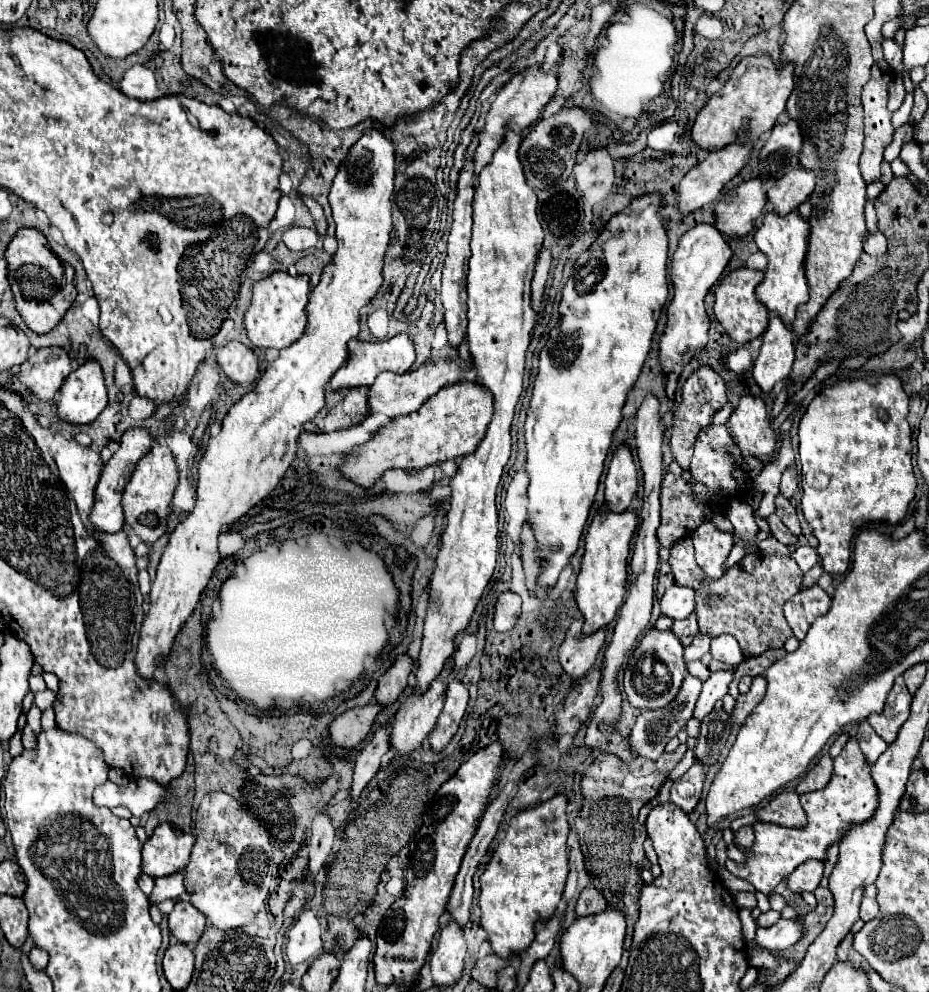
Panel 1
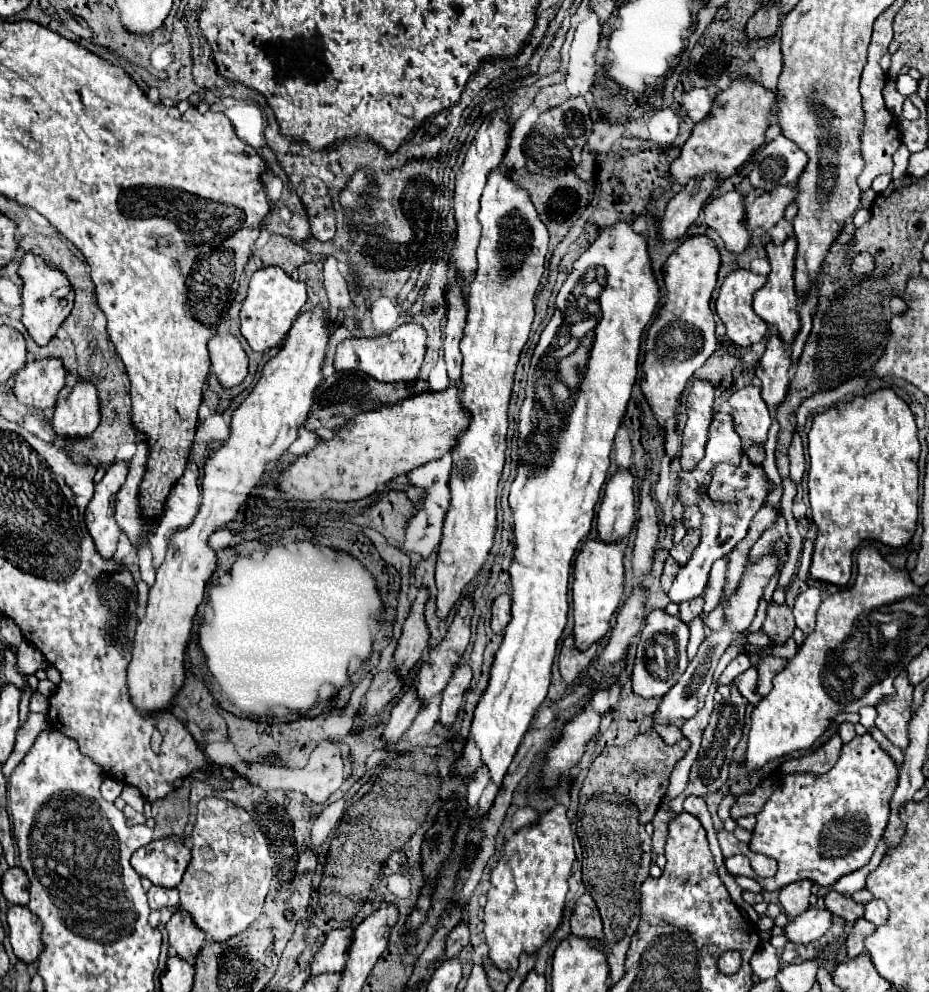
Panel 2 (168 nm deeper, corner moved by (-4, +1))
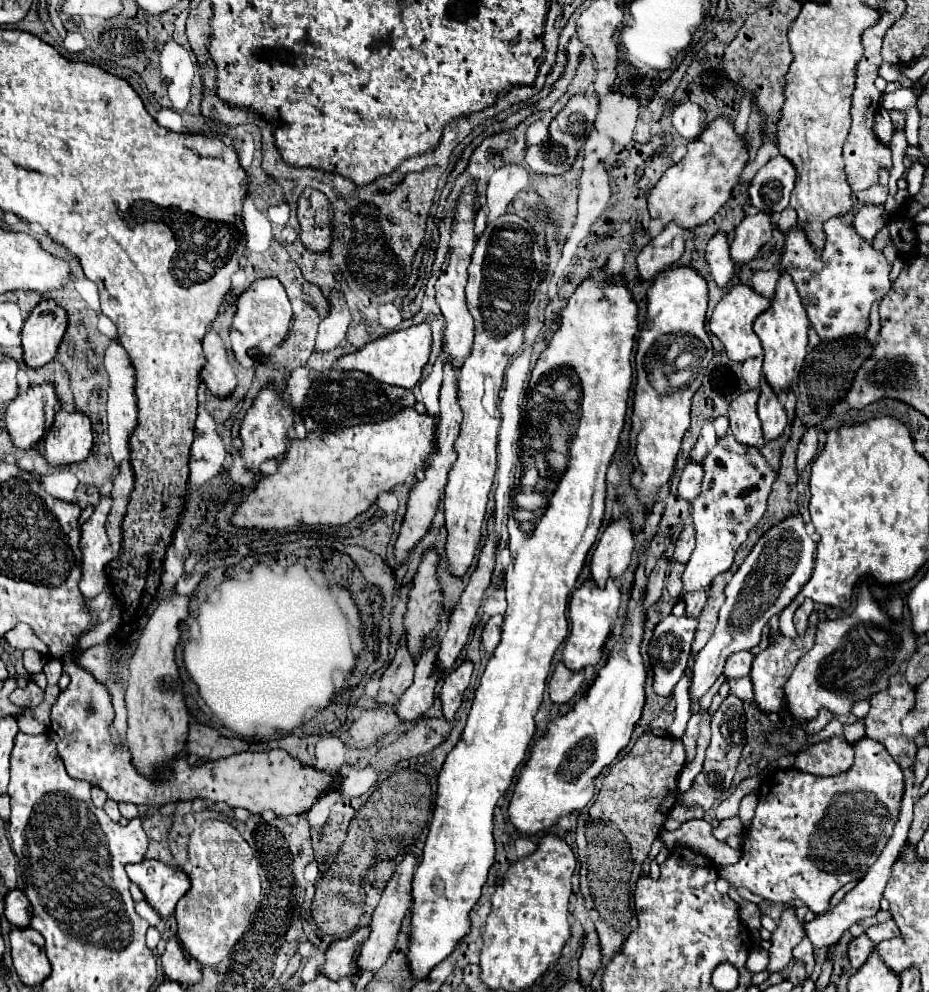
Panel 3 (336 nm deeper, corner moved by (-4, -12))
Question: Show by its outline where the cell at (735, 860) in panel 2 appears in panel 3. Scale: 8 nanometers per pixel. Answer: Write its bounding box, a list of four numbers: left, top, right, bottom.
[720,737,904,915]

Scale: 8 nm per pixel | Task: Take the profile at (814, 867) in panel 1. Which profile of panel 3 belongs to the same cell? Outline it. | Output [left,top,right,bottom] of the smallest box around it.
[768,907,804,973]

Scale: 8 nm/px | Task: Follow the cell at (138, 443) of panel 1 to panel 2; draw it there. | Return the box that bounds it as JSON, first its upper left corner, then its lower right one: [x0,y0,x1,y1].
[84,462,126,560]

